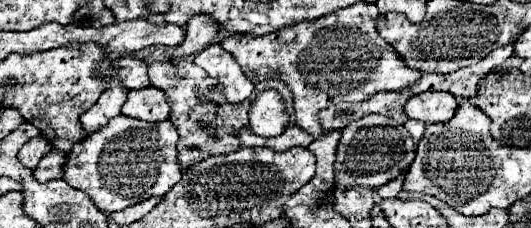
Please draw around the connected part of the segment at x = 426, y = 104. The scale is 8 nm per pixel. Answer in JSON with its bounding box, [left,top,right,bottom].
[405,92,457,124]

